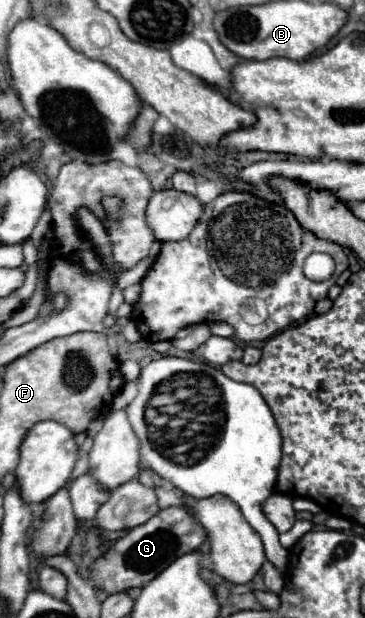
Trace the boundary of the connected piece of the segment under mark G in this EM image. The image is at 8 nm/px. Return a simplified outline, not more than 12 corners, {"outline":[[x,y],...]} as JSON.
{"outline":[[170,506],[116,540],[92,566],[108,594],[146,586],[206,540]]}

